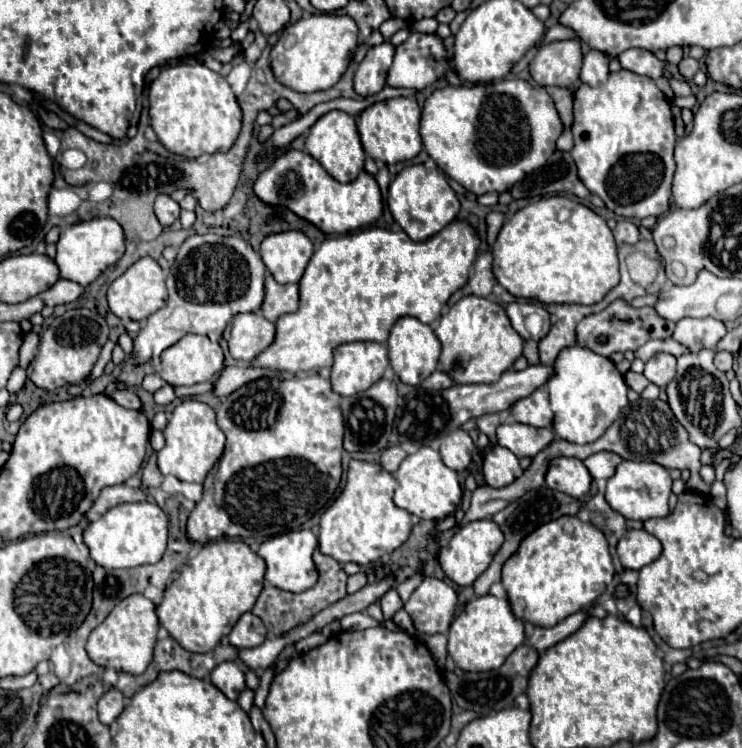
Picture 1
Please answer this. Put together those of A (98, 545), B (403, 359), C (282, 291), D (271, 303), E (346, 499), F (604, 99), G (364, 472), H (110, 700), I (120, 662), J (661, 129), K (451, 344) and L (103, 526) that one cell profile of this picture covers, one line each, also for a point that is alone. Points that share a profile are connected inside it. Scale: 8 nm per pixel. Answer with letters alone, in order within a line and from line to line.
A L
B
C D
E G
F J
H
I
K

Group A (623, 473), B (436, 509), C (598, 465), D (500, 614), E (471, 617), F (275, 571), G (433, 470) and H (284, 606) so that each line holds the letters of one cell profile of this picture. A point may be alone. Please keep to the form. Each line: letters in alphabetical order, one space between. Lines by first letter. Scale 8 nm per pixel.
A
B G
C
D E
F
H

